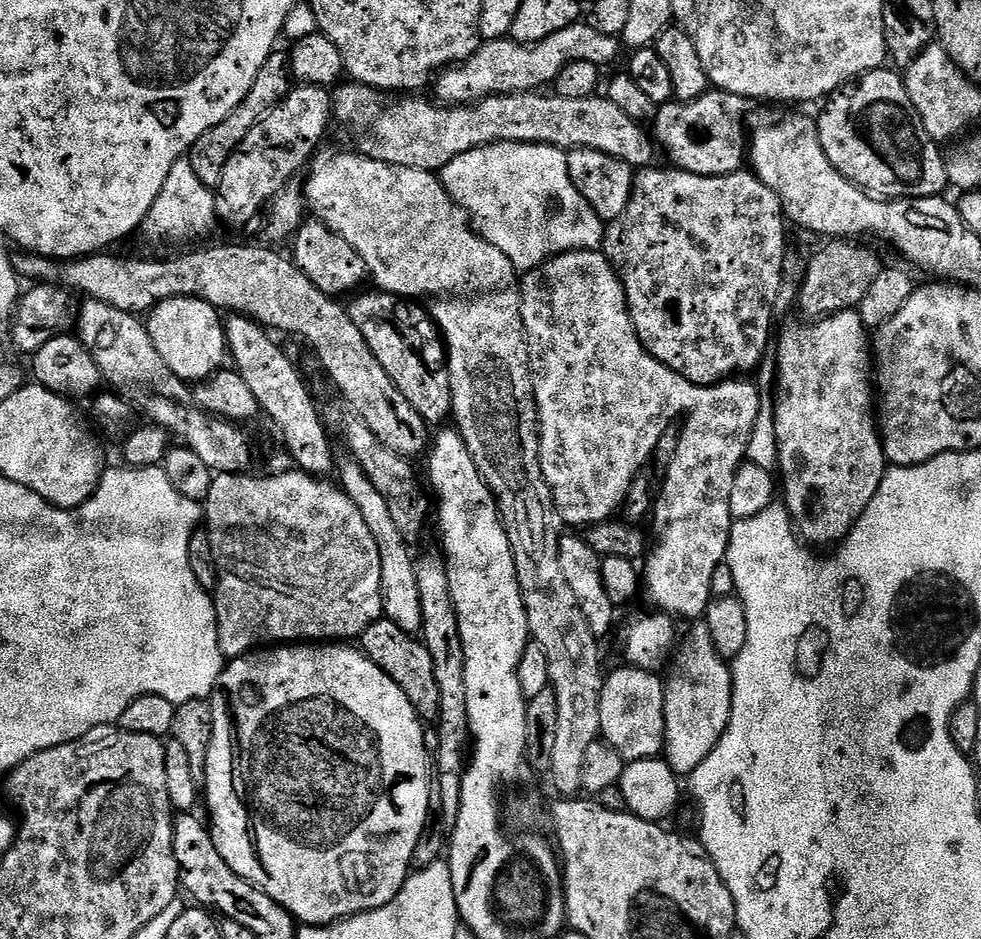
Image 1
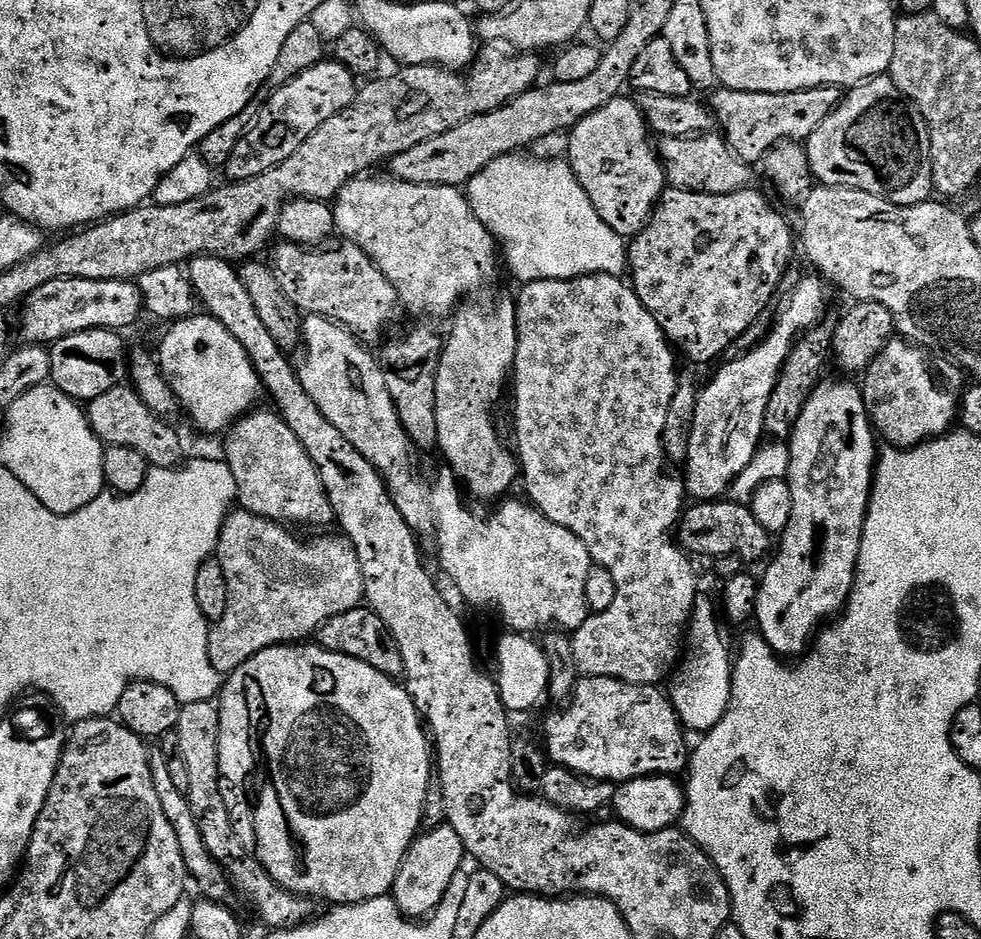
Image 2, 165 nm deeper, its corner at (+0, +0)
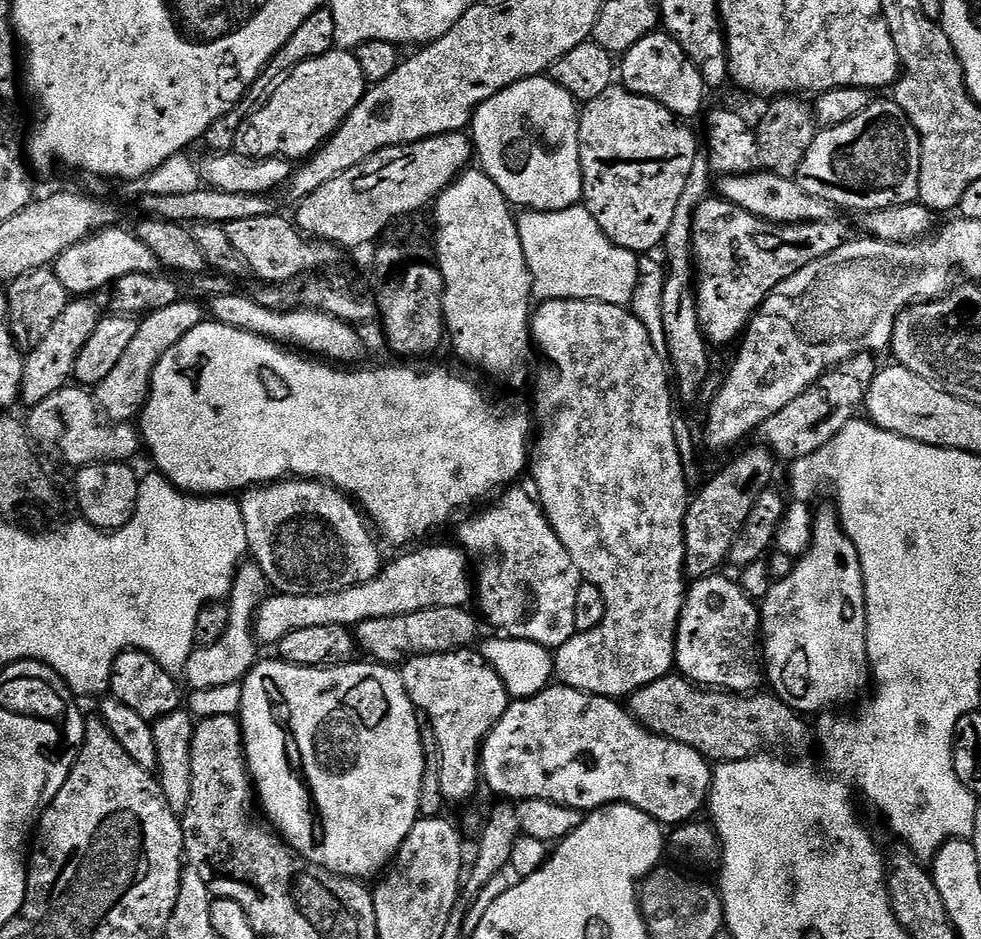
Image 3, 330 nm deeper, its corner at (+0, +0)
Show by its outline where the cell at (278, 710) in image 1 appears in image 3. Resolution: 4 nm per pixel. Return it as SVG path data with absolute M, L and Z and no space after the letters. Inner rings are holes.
M261 659L253 664L247 676L239 685L240 712L238 719L244 735L244 754L248 758L248 775L258 793L258 804L264 807L269 816L271 827L282 837L284 843L292 847L292 851L311 864L317 864L332 872L335 876L349 876L352 880L367 881L367 876L383 873L396 858L396 852L406 842L406 834L421 819L419 798L426 785L424 779L424 740L422 730L415 717L416 708L412 699L406 694L404 683L395 667L379 662L345 662L326 668L303 668L288 664L285 660Z

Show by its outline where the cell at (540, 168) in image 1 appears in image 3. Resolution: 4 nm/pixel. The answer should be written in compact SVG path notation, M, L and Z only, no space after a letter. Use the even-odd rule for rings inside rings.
M577 206L561 212L525 211L519 217L522 250L532 279L532 295L539 301L546 300L598 300L610 305L627 307L634 296L640 276L637 253L626 250L610 242L605 232L598 226L588 208Z

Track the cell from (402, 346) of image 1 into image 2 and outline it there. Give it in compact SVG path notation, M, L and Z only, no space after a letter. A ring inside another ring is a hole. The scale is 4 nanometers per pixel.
M287 242L277 243L277 248L271 249L272 260L270 269L278 286L282 288L282 294L290 298L290 302L302 314L309 316L324 316L340 324L345 331L352 333L365 345L372 346L376 339L379 341L385 335L388 323L392 320L392 311L398 308L398 297L394 286L372 264L369 258L360 248L343 246L344 248L328 248L325 252L303 252L305 249L299 245Z

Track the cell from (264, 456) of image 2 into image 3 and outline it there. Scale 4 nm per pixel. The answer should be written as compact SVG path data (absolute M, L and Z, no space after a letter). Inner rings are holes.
M285 478L249 488L239 501L249 553L277 593L301 596L337 592L370 582L380 573L377 537L368 533L365 513L339 488L319 480Z

